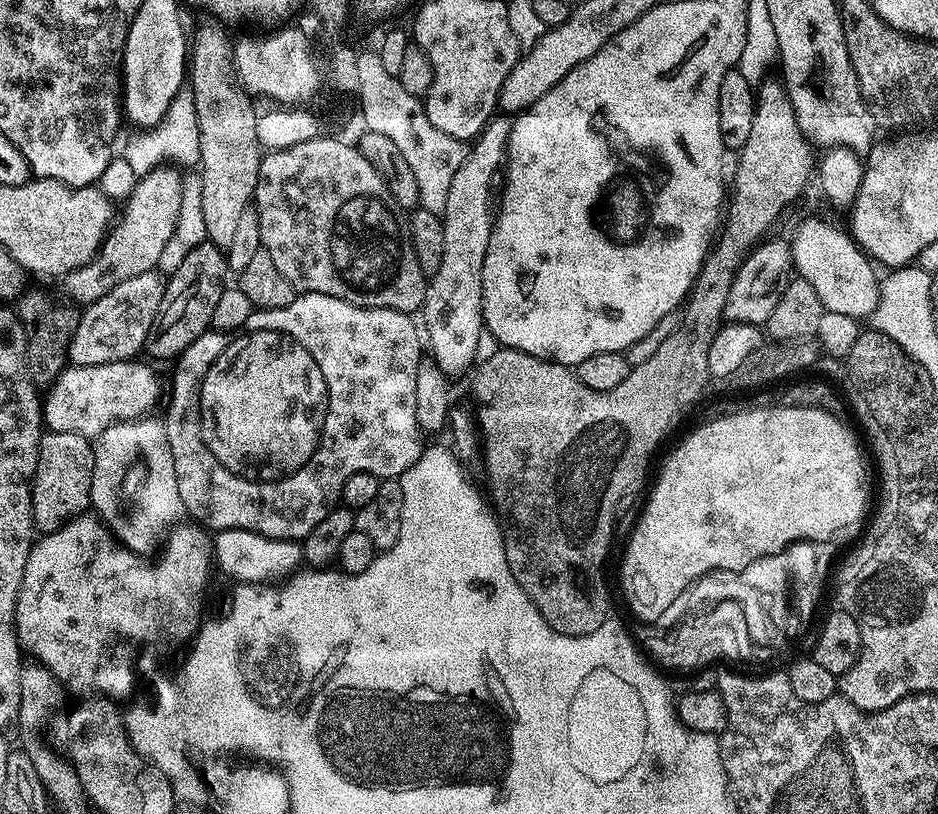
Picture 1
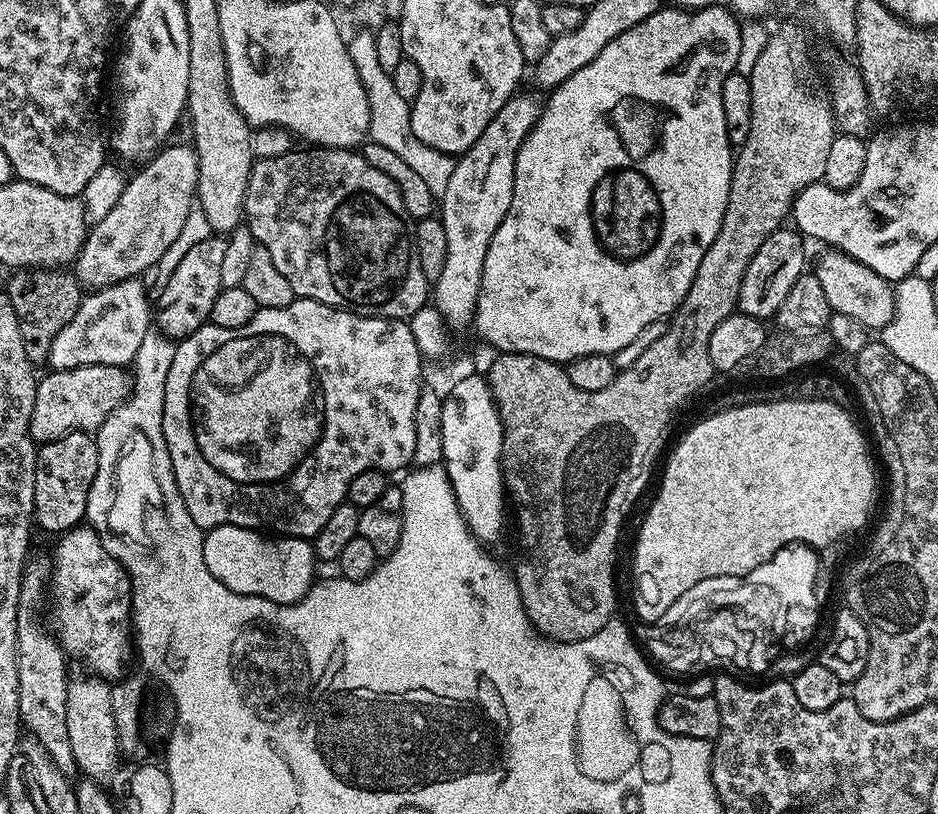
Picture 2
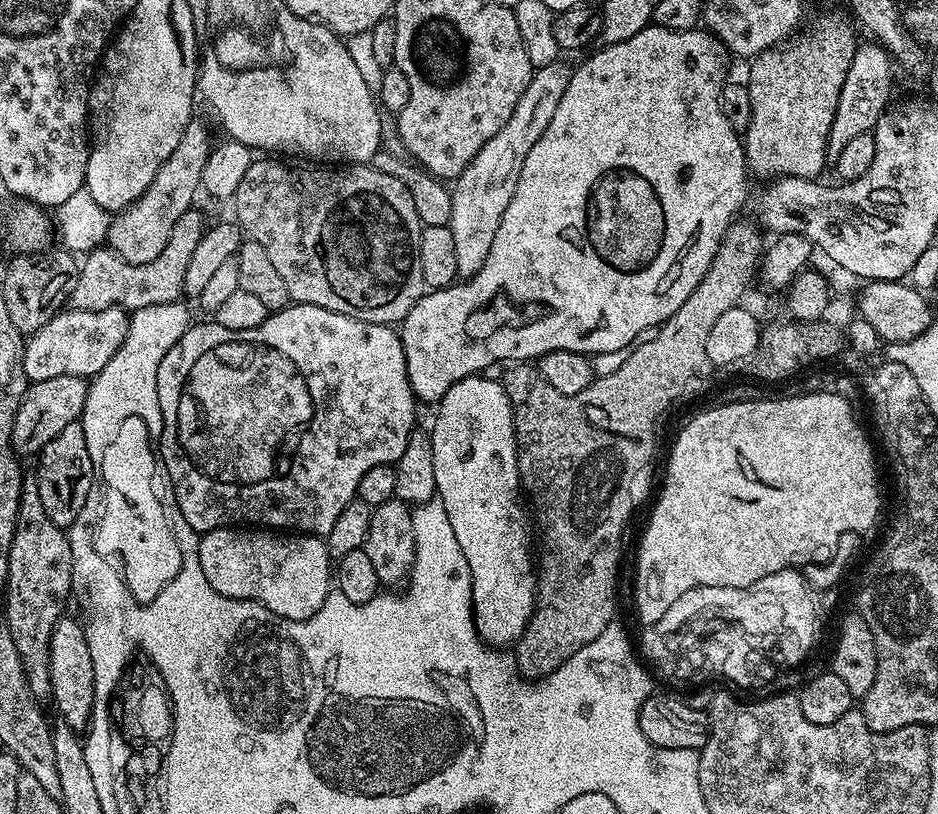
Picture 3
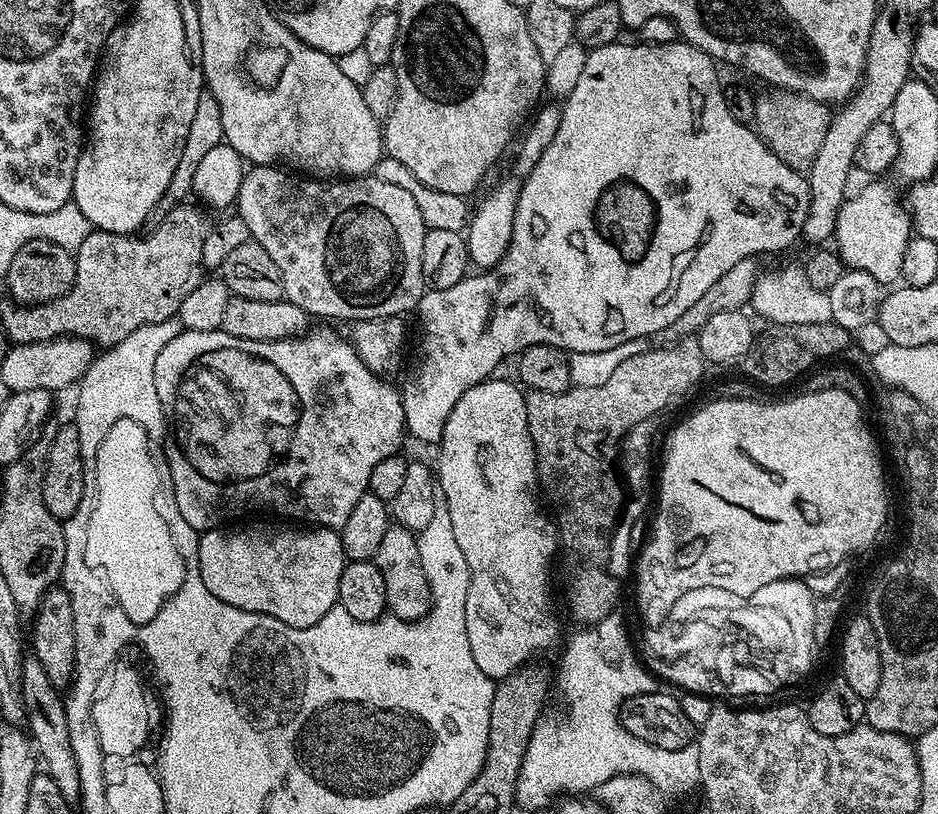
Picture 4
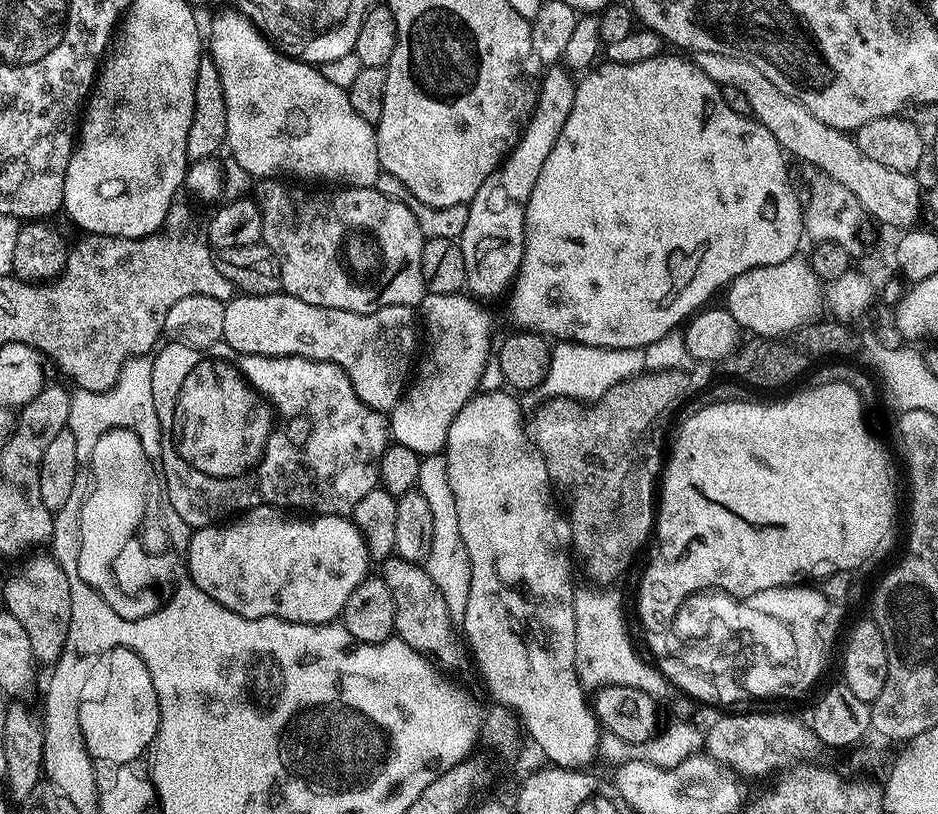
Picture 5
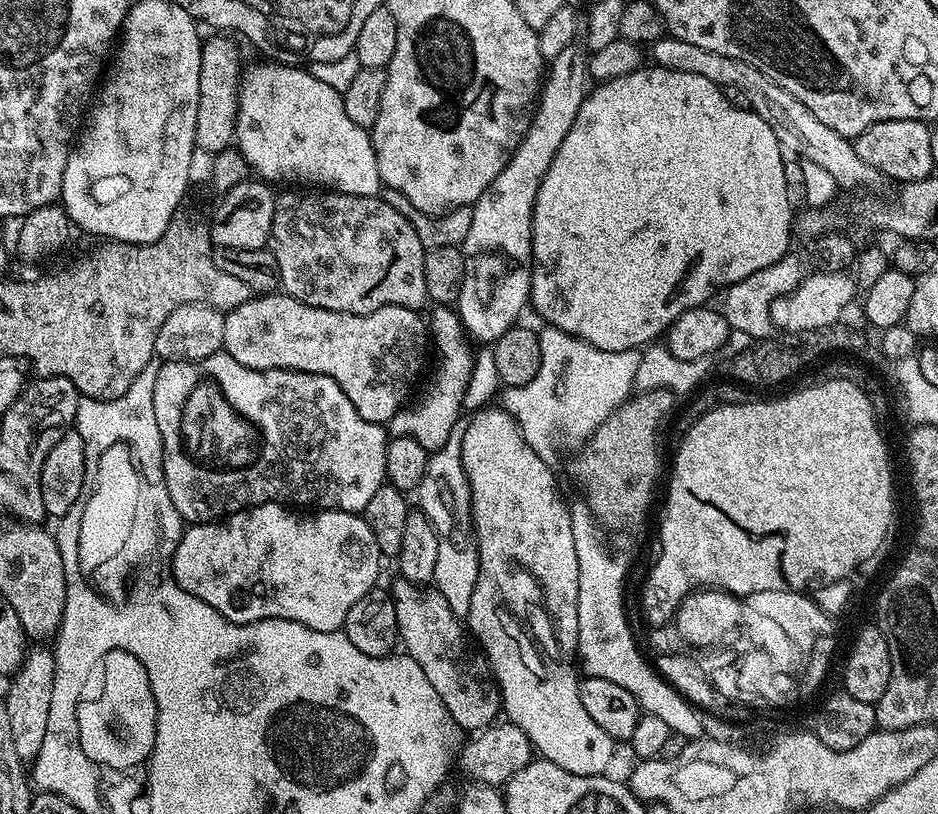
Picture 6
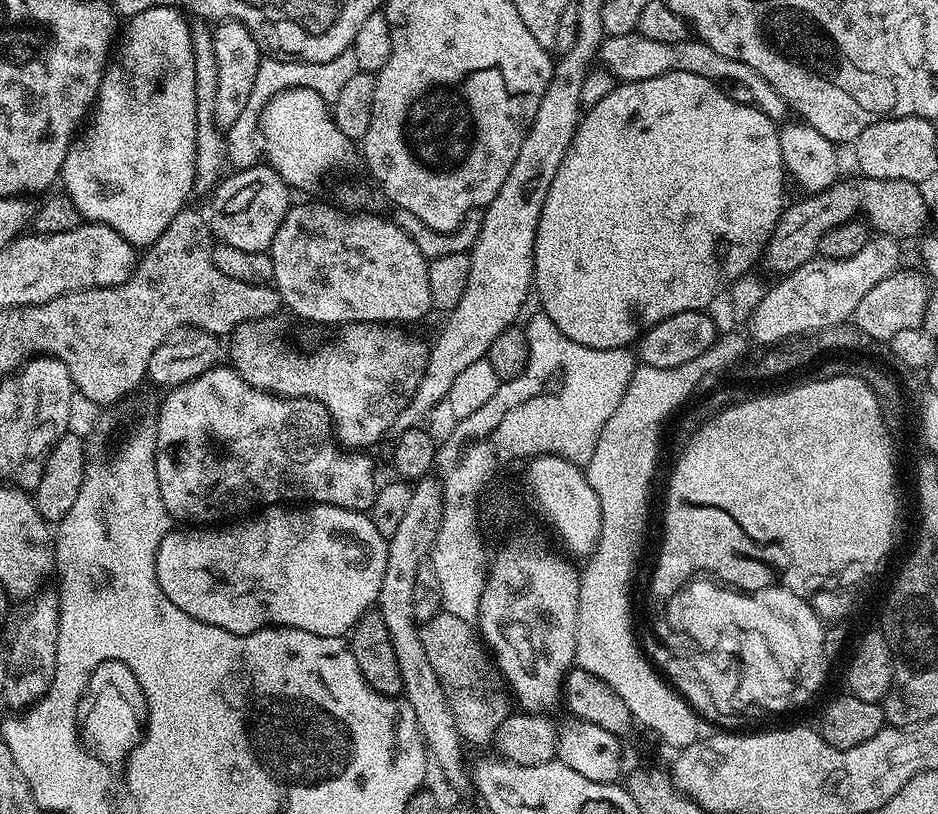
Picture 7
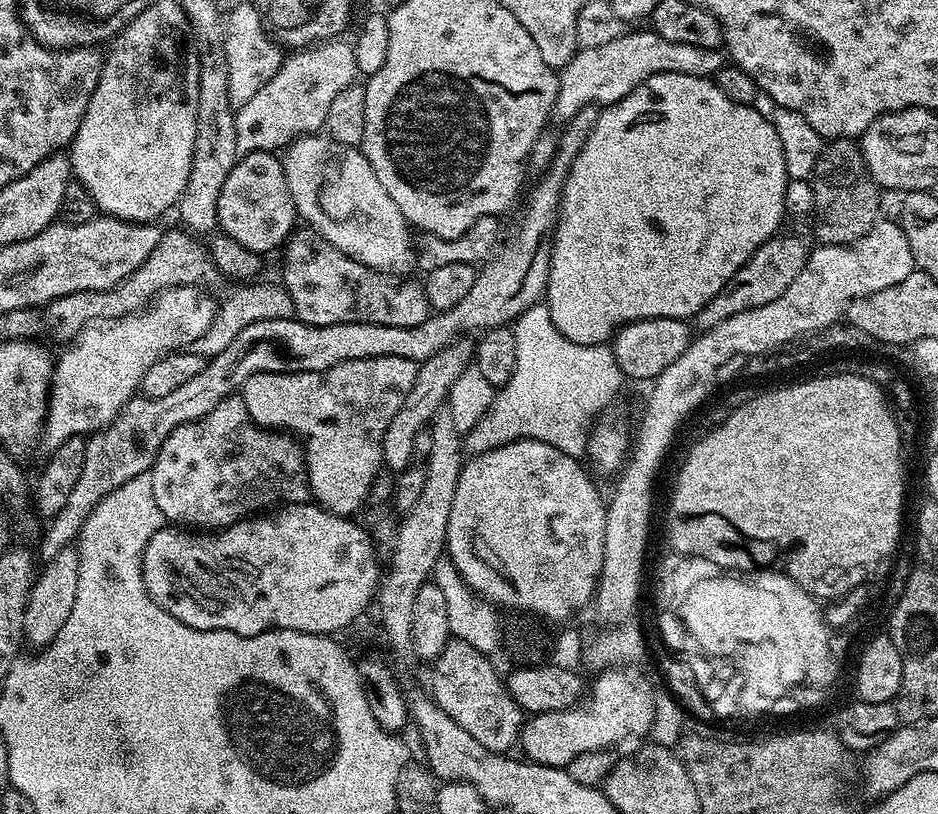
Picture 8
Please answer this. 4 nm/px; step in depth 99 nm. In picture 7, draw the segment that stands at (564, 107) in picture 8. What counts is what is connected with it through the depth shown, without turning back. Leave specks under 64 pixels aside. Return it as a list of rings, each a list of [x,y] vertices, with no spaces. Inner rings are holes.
[[[636,32],[622,34],[621,36],[608,36],[600,45],[598,60],[607,68],[617,81],[645,80],[661,76],[667,72],[685,72],[686,74],[698,74],[698,78],[723,82],[733,80],[743,82],[750,90],[754,90],[754,105],[763,110],[771,120],[783,121],[784,115],[789,115],[790,109],[785,100],[766,82],[766,78],[759,76],[750,66],[738,62],[734,58],[726,58],[718,54],[718,50],[710,50],[701,40],[689,38],[682,42],[653,42],[651,38],[639,35]]]

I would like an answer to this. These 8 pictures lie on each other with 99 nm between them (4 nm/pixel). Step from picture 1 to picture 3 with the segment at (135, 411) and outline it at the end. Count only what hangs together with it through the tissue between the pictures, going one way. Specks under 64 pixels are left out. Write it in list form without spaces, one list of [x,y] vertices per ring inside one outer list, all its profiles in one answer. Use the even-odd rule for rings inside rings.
[[[59,376],[29,383],[28,390],[24,393],[22,402],[18,406],[18,414],[14,418],[12,427],[12,449],[16,451],[17,457],[35,457],[44,449],[46,442],[54,442],[54,438],[62,434],[66,426],[77,423],[83,417],[84,403],[88,397],[88,385],[89,381],[83,376]]]

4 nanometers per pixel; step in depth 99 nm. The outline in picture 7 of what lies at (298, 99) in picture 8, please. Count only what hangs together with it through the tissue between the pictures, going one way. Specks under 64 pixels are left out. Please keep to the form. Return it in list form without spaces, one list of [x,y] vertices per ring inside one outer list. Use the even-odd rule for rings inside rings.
[[[352,51],[338,54],[338,58],[330,58],[330,62],[302,62],[301,60],[285,60],[271,54],[265,55],[258,66],[258,74],[254,78],[254,86],[250,90],[250,99],[242,115],[226,130],[228,138],[228,162],[233,169],[253,168],[261,163],[264,153],[263,134],[258,127],[260,113],[268,104],[268,100],[288,88],[309,88],[321,95],[327,102],[336,99],[338,90],[346,86],[346,81],[354,78],[360,72],[358,58],[354,58]]]

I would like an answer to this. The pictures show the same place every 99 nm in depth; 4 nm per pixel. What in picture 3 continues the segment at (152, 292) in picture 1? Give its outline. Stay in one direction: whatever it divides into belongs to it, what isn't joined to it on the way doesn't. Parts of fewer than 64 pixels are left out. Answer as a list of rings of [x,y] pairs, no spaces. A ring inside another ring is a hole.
[[[80,308],[61,310],[46,326],[33,332],[24,341],[24,373],[30,382],[59,376],[96,376],[114,358],[118,346],[128,333],[130,316],[125,309],[107,308],[91,312]]]

